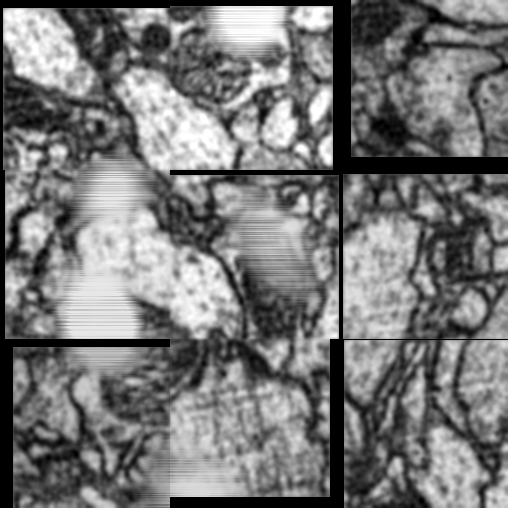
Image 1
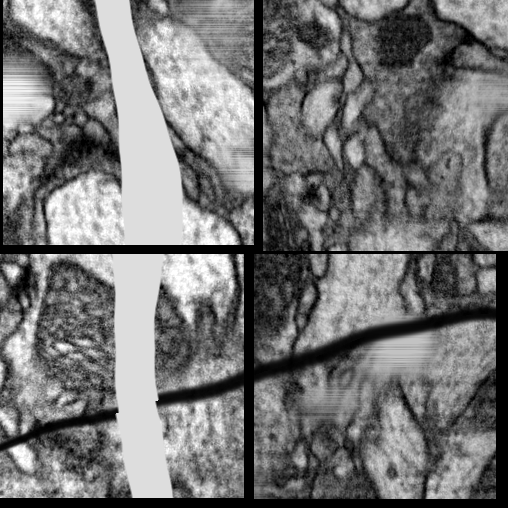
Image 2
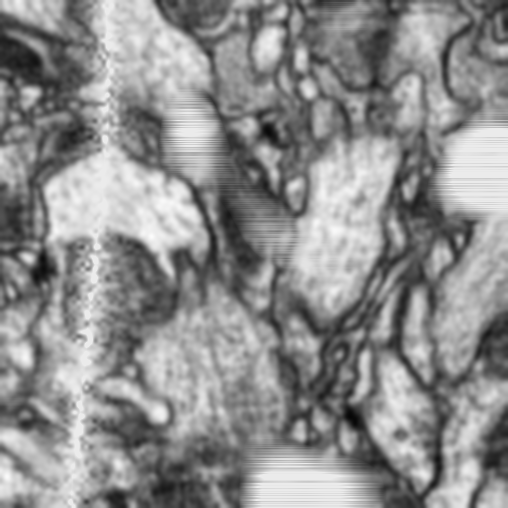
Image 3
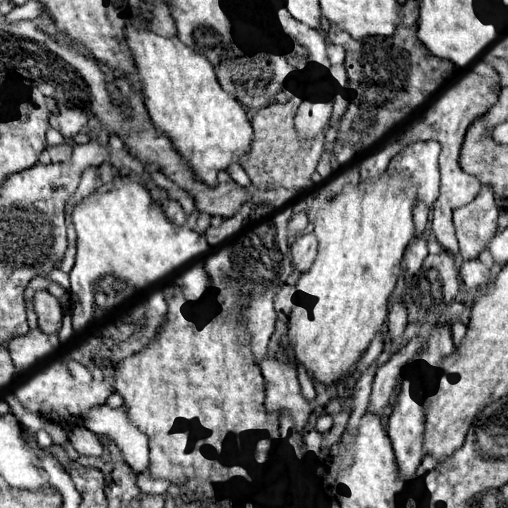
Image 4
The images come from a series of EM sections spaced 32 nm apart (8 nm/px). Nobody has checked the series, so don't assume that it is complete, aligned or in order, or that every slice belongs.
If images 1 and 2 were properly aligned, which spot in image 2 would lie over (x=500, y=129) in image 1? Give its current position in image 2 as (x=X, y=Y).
(x=504, y=177)

